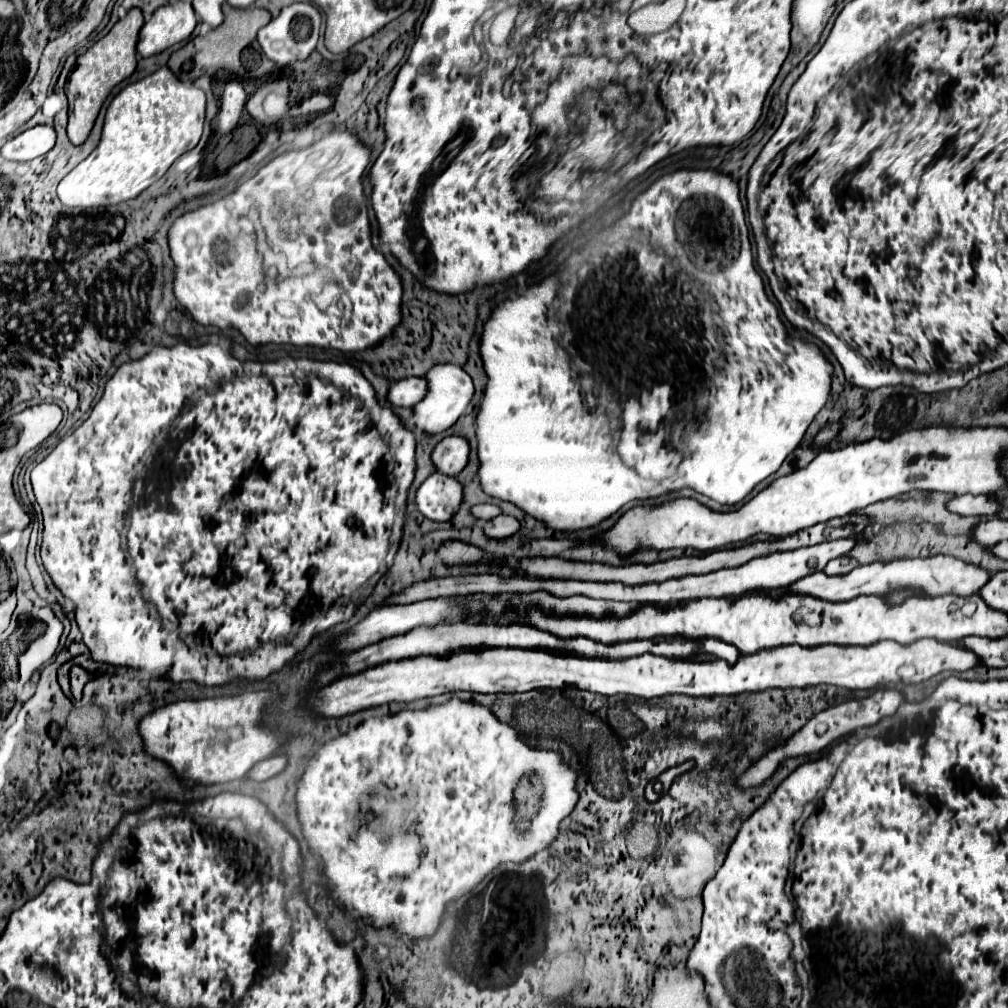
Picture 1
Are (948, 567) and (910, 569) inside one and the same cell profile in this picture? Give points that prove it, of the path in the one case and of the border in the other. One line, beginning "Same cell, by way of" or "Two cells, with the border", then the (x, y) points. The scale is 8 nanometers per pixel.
Same cell, by way of (935, 569)

